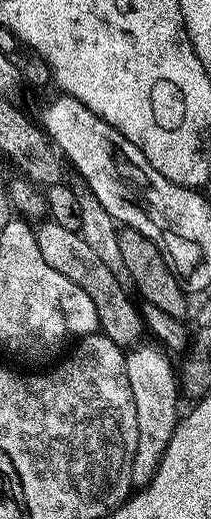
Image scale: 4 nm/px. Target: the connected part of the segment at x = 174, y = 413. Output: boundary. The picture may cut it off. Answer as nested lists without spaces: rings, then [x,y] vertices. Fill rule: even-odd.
[[[155,344],[142,345],[136,345],[126,351],[127,363],[125,364],[125,372],[129,376],[129,388],[133,392],[133,404],[137,408],[137,432],[139,435],[137,436],[137,452],[133,456],[133,468],[131,469],[131,485],[135,488],[145,487],[153,480],[161,456],[165,452],[165,448],[175,431],[175,426],[181,417],[181,409],[179,410],[180,385],[177,381],[176,369],[173,366],[171,368],[170,360],[172,361],[172,359],[169,357],[168,351]]]

